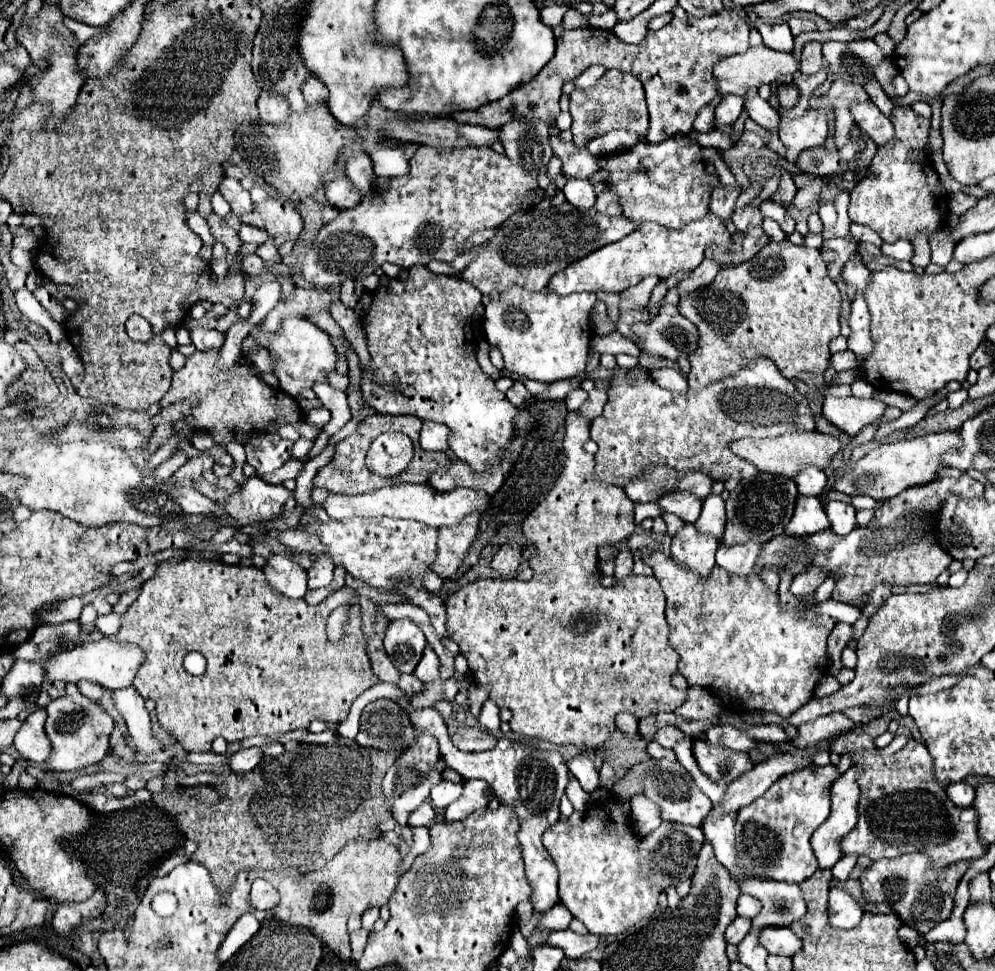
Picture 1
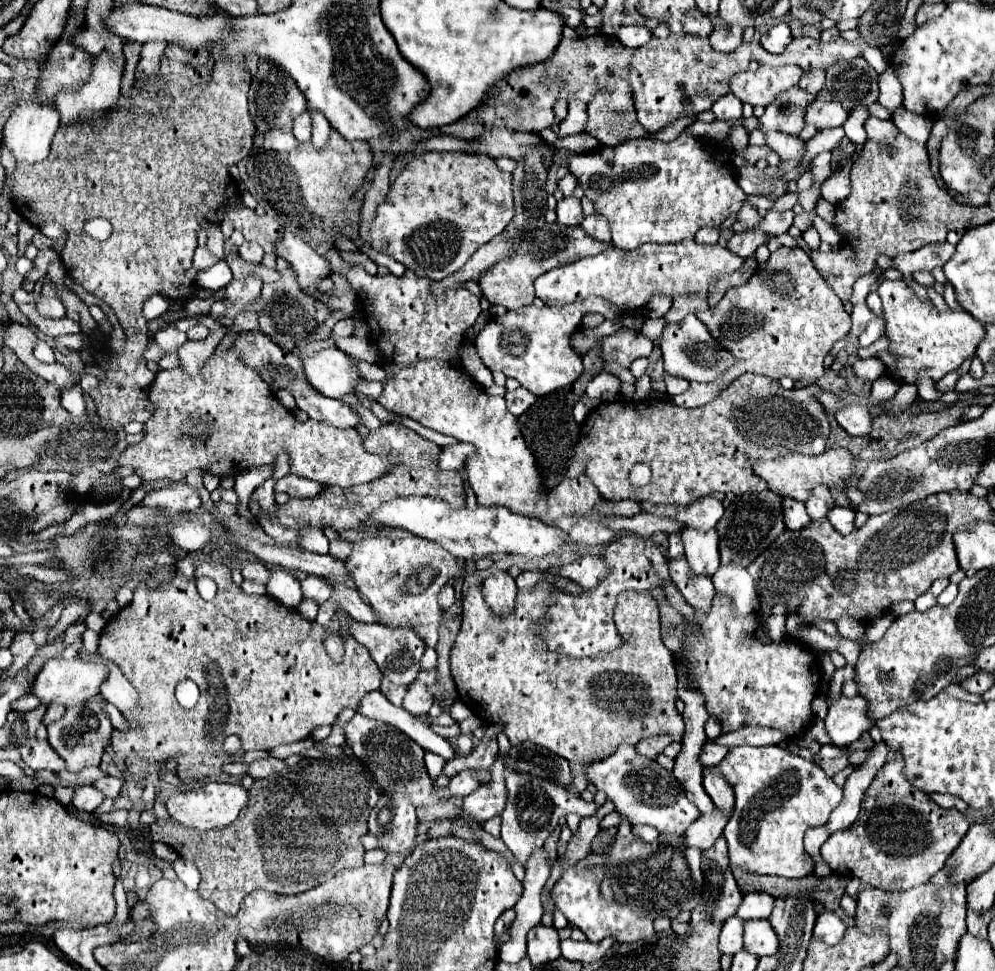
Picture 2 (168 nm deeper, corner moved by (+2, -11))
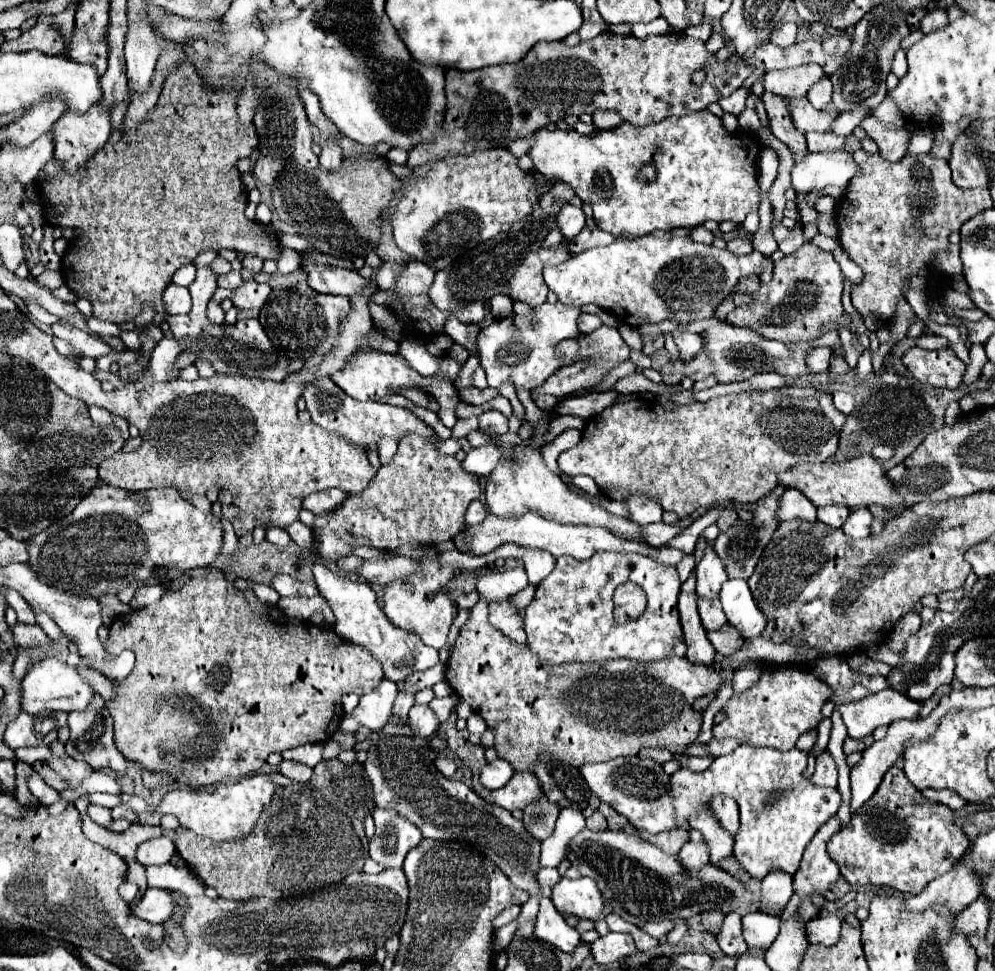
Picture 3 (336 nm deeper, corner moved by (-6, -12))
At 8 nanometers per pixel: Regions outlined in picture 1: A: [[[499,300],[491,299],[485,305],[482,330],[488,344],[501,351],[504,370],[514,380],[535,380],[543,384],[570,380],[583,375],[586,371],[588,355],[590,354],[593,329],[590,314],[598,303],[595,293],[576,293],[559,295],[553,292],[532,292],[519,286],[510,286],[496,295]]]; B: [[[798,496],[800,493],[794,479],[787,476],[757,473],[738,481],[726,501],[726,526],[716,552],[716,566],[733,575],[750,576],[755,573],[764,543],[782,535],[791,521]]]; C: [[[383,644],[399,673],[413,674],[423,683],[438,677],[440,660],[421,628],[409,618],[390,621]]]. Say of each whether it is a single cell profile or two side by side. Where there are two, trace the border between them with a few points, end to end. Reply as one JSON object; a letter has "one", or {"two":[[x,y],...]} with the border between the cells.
{"A":"one","B":{"two":[[721,542],[734,544],[752,539],[760,540],[763,543]]},"C":{"two":[[427,643],[421,651],[420,659],[412,673]]}}

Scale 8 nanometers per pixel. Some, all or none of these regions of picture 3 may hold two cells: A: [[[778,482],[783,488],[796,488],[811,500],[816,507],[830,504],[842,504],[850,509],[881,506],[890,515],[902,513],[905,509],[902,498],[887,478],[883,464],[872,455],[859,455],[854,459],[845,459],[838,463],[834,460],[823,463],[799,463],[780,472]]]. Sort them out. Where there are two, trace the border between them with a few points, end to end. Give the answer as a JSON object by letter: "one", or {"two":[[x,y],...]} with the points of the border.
{"A":"one"}

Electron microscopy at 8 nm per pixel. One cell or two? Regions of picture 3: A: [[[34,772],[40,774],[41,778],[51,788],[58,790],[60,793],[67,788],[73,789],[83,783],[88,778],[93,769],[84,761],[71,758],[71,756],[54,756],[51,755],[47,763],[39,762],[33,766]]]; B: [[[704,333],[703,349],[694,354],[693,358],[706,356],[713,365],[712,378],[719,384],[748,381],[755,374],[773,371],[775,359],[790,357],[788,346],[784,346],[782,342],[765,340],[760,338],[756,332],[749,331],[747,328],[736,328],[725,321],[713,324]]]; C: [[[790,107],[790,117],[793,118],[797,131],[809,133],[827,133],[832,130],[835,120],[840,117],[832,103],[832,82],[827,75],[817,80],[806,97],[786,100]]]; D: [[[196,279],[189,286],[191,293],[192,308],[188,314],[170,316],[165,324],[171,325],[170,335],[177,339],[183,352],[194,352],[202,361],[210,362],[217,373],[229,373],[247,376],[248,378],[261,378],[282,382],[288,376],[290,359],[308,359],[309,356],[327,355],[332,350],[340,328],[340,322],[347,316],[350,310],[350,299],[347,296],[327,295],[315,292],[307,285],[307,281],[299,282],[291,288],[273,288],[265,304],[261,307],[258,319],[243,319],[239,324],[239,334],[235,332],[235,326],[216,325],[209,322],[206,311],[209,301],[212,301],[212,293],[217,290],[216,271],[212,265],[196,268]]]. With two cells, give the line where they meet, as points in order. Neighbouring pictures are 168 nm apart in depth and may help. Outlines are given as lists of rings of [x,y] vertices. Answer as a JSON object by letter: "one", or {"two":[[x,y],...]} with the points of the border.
{"A":{"two":[[46,765],[58,774],[70,786]]},"B":"one","C":{"two":[[806,96],[815,107],[819,109],[829,108]]},"D":{"two":[[258,319],[275,350],[288,360]]}}

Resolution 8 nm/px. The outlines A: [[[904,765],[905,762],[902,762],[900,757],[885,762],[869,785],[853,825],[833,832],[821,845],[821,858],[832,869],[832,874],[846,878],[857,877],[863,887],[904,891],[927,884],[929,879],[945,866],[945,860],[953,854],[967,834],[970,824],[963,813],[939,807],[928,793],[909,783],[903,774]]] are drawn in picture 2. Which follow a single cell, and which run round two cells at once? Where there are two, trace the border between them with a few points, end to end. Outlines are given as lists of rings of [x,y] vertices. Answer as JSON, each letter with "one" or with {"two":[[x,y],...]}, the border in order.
{"A":"one"}

